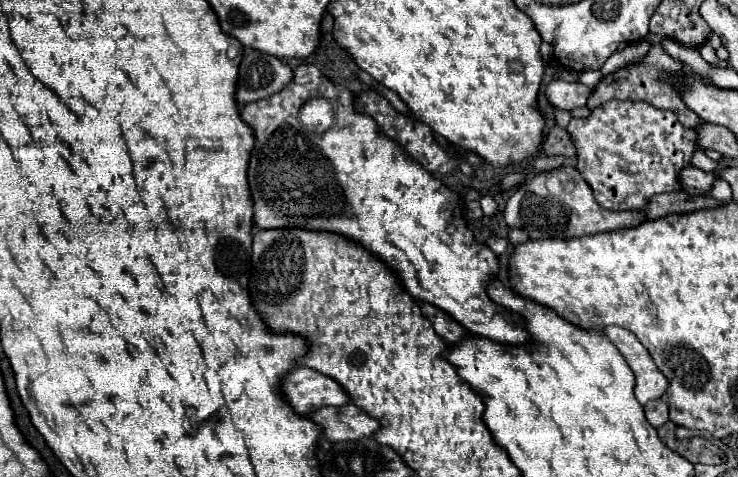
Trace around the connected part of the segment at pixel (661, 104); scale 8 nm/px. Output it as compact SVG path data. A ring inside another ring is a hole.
M659 44L651 46L649 54L639 62L639 64L633 64L633 66L627 66L627 68L621 68L613 74L607 74L601 78L601 82L595 86L587 106L589 108L597 108L599 104L605 104L607 100L643 100L655 108L663 108L663 110L671 110L677 114L679 122L687 128L699 128L699 124L703 124L703 120L699 120L699 116L695 116L681 100L679 92L671 92L671 84L661 76L669 70L675 70L675 66L683 66L681 62L673 60L671 56L667 56Z

